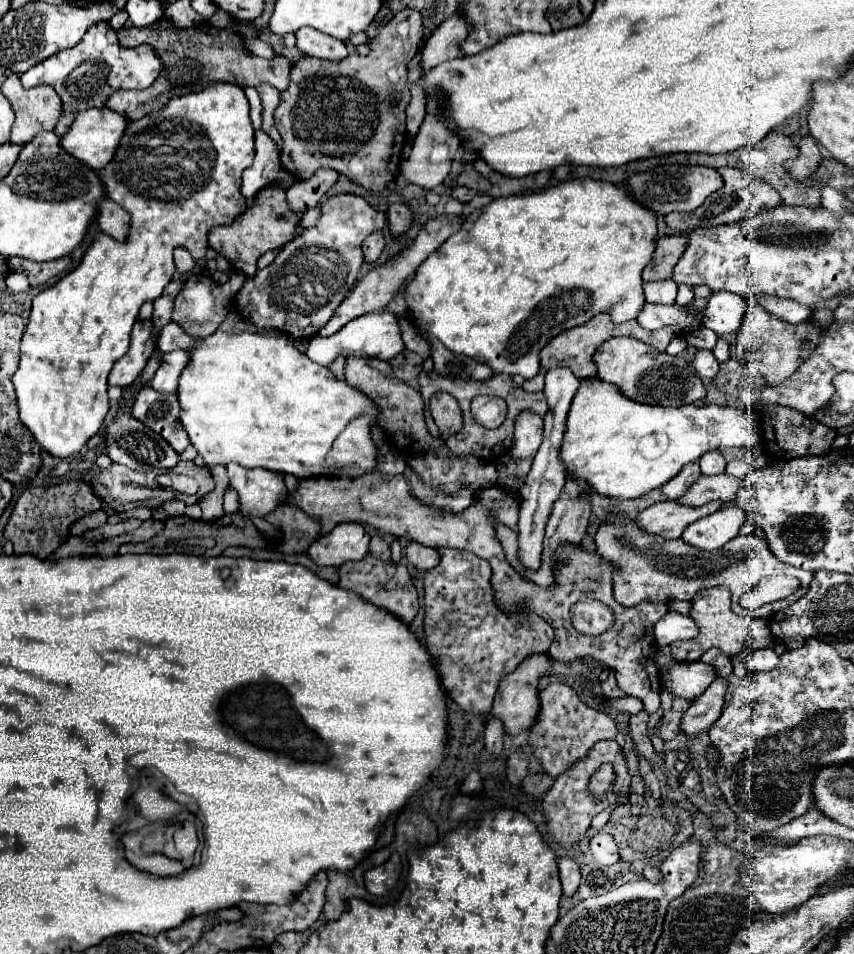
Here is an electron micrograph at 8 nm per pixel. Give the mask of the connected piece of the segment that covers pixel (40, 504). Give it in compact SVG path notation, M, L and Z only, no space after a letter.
M72 480L68 484L50 488L28 488L16 500L14 510L4 528L4 536L14 544L14 554L34 554L46 560L70 534L70 526L82 516L100 510L104 506L92 486L84 480Z

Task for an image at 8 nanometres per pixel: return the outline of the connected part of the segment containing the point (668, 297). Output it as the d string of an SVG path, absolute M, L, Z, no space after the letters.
M674 280L644 282L644 294L646 294L646 302L674 304L674 300L676 300L676 282Z

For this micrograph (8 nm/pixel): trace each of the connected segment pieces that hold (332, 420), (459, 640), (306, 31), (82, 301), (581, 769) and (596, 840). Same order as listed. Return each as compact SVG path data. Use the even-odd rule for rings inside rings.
M230 310L222 326L208 338L196 340L184 334L174 322L166 324L158 336L160 352L184 350L190 354L188 366L178 380L180 422L190 442L208 464L238 462L246 468L266 468L298 478L310 476L362 476L376 468L376 444L370 438L370 426L376 422L374 404L338 380L330 368L310 362L296 350L292 338L280 330L258 330L246 322L238 310Z
M440 548L438 550L442 560L436 568L428 570L424 576L424 604L426 604L426 616L424 616L424 632L426 632L426 648L436 656L436 664L440 670L442 684L446 686L450 698L464 710L478 714L478 716L490 716L492 710L492 698L496 694L498 682L502 674L508 674L508 670L514 670L524 658L528 658L534 652L548 652L554 628L530 614L526 616L520 612L518 616L508 616L500 612L500 608L494 602L494 592L490 586L490 564L466 550L458 548Z
M300 28L296 32L296 40L300 52L306 56L324 58L324 60L342 60L348 56L348 50L342 40L318 32L316 28Z
M226 82L210 84L208 90L192 92L192 94L180 96L180 98L172 98L160 112L148 114L148 116L144 116L140 120L132 120L130 122L126 138L122 138L122 146L118 148L118 154L114 156L114 162L110 162L110 166L106 166L102 172L98 172L98 174L102 174L102 180L106 182L106 190L108 190L110 200L118 202L132 216L132 226L130 226L130 232L128 232L128 240L124 244L120 244L120 242L116 242L114 238L110 238L106 234L98 234L96 240L92 242L90 250L84 254L82 264L76 270L72 270L70 274L66 274L62 280L58 280L52 288L46 288L44 292L40 292L32 300L30 322L28 322L28 326L24 330L22 344L20 344L20 352L22 352L20 366L18 366L16 374L12 376L16 398L18 398L20 420L34 434L34 438L40 444L40 448L46 450L50 456L54 456L54 458L68 458L68 456L80 452L88 444L88 440L98 434L98 430L102 428L104 418L106 418L106 414L110 410L108 392L106 392L108 390L108 374L112 370L112 364L120 356L124 356L126 350L128 350L130 330L132 330L132 324L138 318L140 306L144 302L148 302L148 300L150 302L156 300L162 294L164 286L170 282L170 278L172 278L172 274L176 270L174 268L174 260L172 260L174 246L188 248L190 254L194 256L194 260L200 260L200 258L204 258L206 248L208 248L208 242L206 242L208 230L214 228L214 226L220 226L220 224L230 224L236 216L240 216L246 210L246 198L240 192L240 182L242 182L242 170L248 168L254 162L254 156L256 156L256 150L254 150L254 128L252 128L252 122L250 122L250 116L248 116L248 100L246 100L246 96L244 96L240 86L230 86Z
M600 740L596 742L588 756L580 758L578 762L574 762L566 772L562 772L550 794L546 796L544 800L544 808L542 808L542 814L544 814L544 822L546 822L546 830L552 834L554 842L560 844L564 850L572 850L572 848L578 848L578 844L582 842L582 838L586 836L588 828L590 828L590 822L596 814L600 814L604 808L610 808L610 806L624 806L630 802L630 772L628 772L628 764L626 764L626 758L624 758L624 752L622 748L618 746L616 740ZM602 762L610 762L614 764L616 768L616 774L618 774L618 790L614 794L614 798L608 798L608 802L590 802L590 798L586 798L586 778L590 778L590 774L602 764Z
M600 832L590 840L590 852L600 866L612 866L612 864L620 862L618 846L616 846L614 838L606 832Z

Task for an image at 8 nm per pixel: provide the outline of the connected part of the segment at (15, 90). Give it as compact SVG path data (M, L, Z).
M10 74L4 84L2 84L2 94L10 100L14 112L16 112L16 120L12 126L12 144L28 144L36 134L44 132L44 130L54 130L62 112L64 112L64 104L60 100L60 96L56 94L56 90L52 86L34 86L30 90L22 88L20 84L20 76L18 74Z

